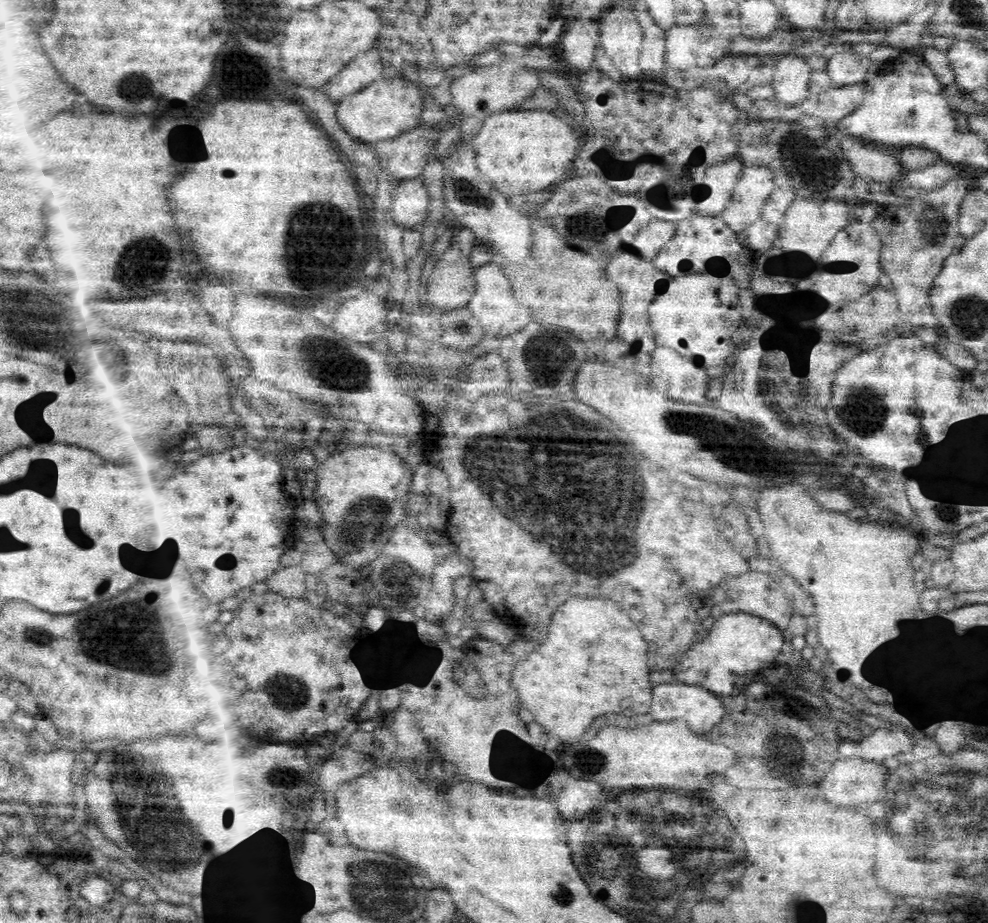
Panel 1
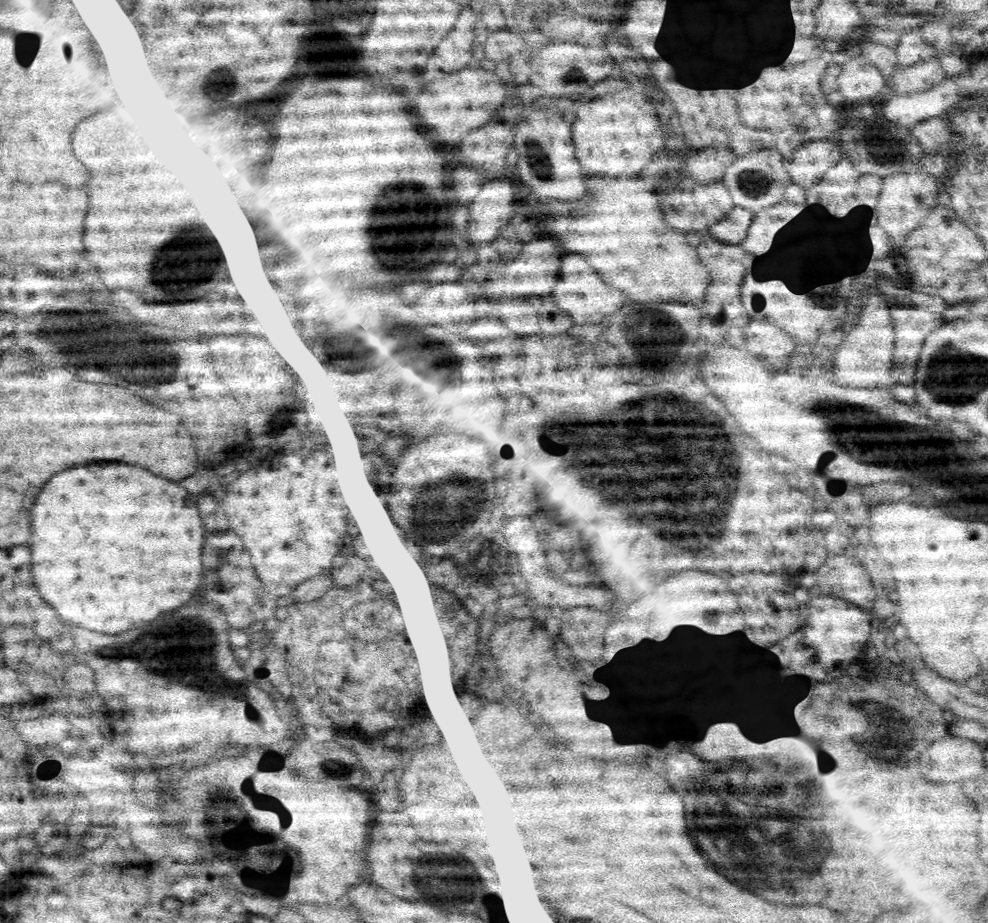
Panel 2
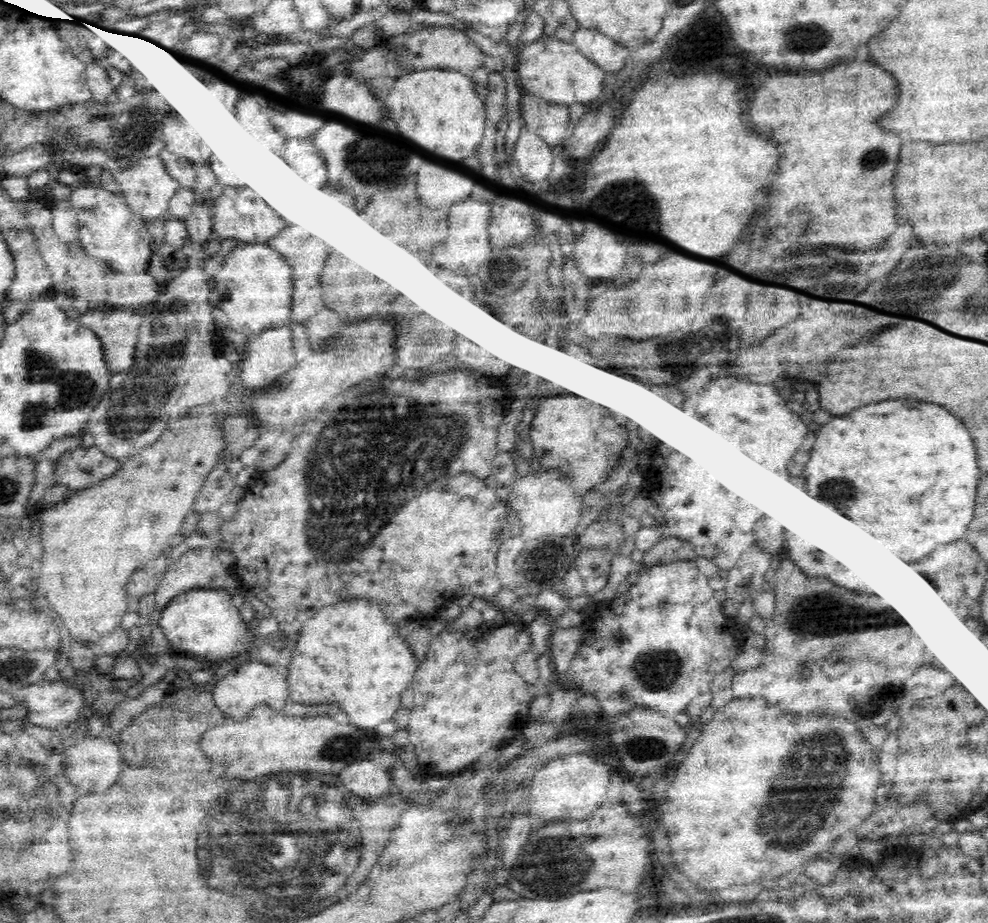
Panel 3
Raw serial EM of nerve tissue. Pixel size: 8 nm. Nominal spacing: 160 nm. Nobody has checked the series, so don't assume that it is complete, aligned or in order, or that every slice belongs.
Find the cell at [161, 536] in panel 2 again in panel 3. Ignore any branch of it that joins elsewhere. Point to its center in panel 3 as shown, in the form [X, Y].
[899, 476]

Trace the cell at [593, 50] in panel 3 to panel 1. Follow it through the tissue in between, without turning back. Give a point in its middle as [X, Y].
[366, 67]

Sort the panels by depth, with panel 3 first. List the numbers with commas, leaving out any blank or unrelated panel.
3, 1, 2

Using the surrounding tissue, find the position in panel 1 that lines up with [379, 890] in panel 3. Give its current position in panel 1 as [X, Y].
[565, 905]

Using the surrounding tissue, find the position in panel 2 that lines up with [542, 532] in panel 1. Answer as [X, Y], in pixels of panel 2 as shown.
[646, 518]

